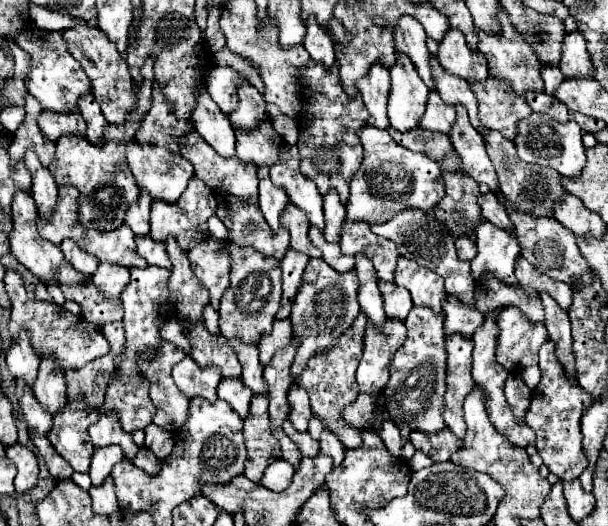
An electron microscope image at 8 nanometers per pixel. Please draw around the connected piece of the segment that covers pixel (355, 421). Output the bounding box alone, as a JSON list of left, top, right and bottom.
[342,395,386,431]

